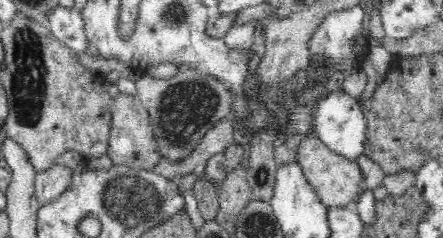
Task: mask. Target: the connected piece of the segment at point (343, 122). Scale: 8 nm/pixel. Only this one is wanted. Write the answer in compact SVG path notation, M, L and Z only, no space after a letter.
M344 90L332 91L319 101L315 112L313 119L314 131L328 149L331 149L339 157L348 160L356 160L358 157L364 156L368 123L356 97Z

